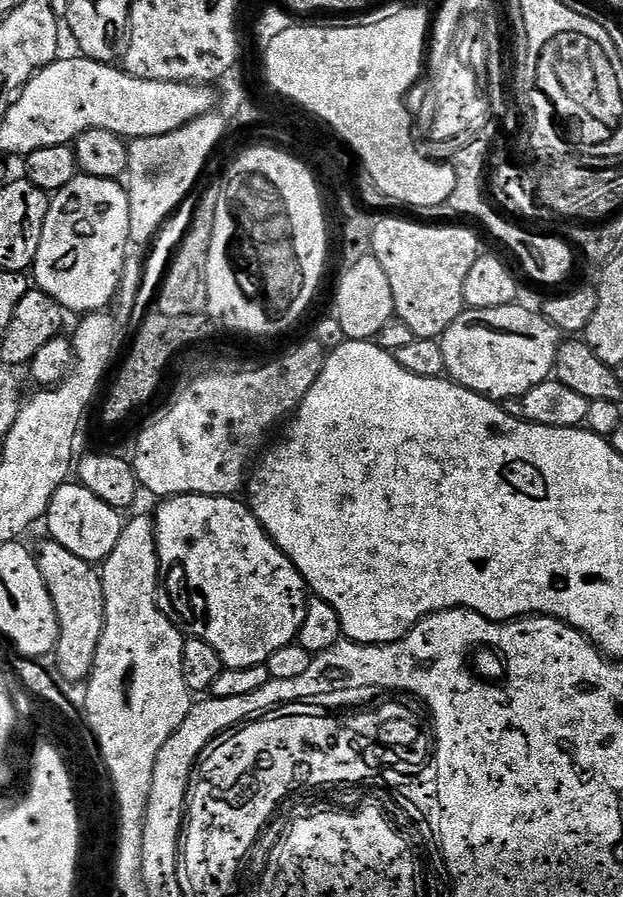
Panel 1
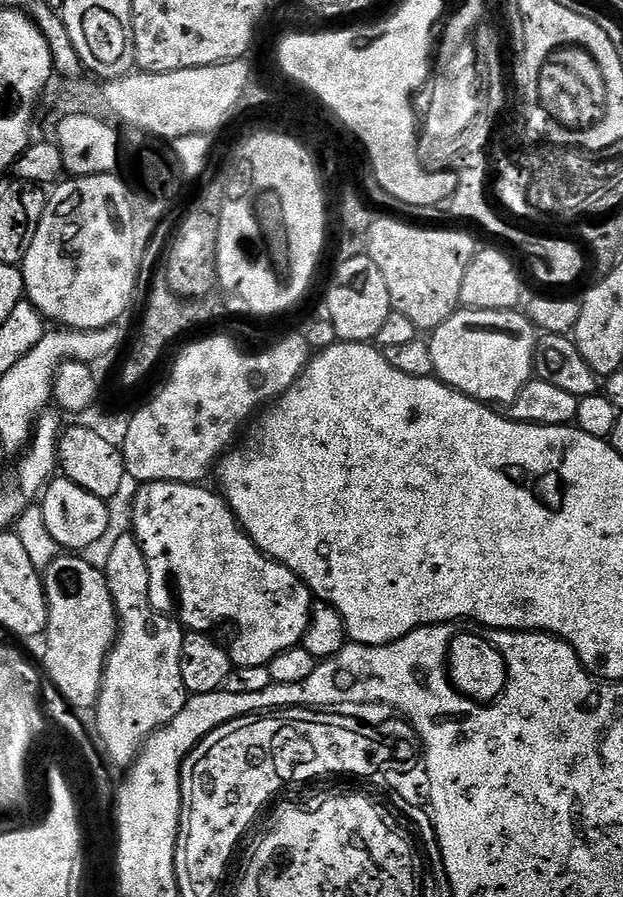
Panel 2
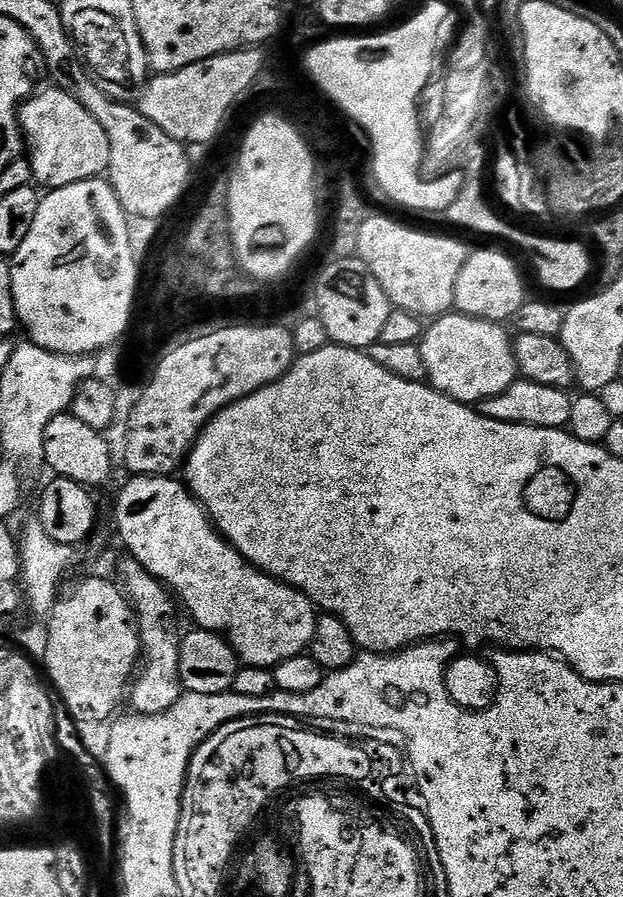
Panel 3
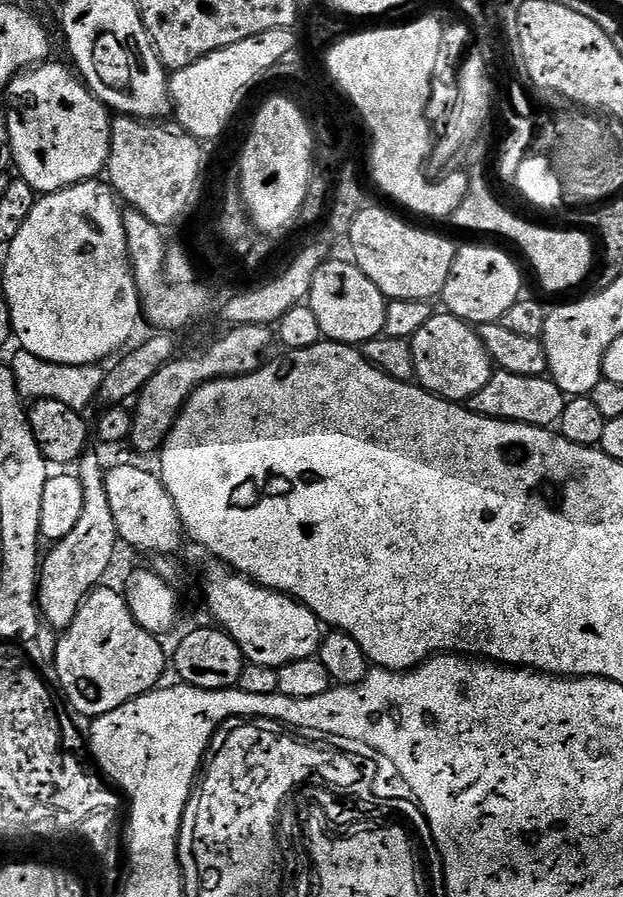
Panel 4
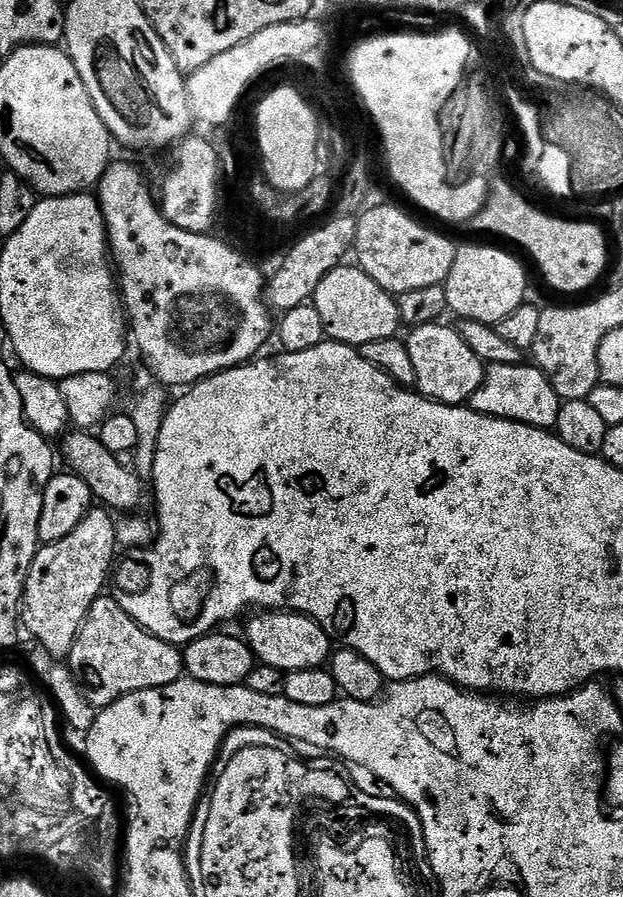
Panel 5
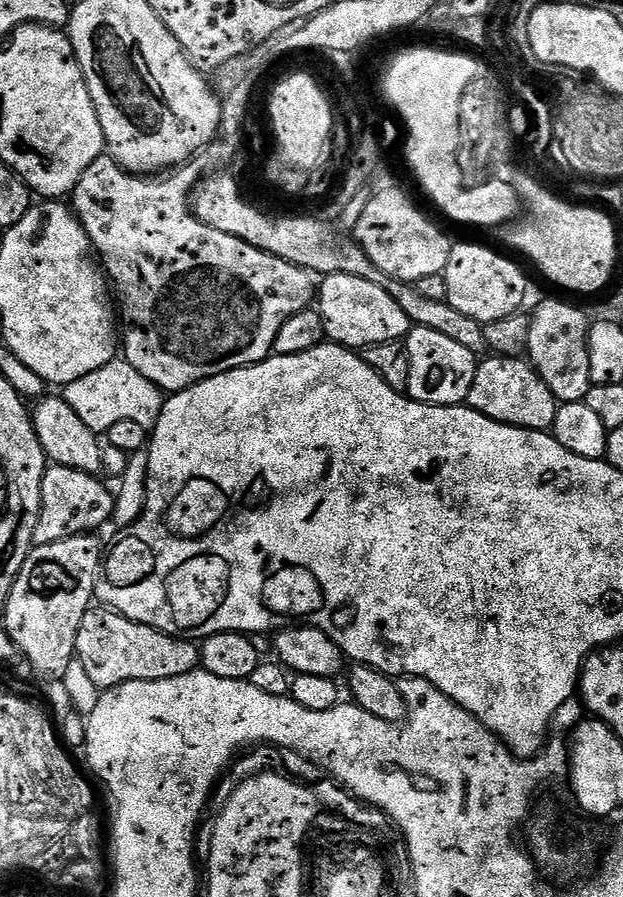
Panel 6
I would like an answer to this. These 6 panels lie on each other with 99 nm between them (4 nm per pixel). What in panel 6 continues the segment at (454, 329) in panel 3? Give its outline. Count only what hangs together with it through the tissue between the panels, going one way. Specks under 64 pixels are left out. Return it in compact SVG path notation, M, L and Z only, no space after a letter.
M413 327L406 337L410 358L410 382L406 393L412 400L434 406L460 406L467 401L470 386L474 386L474 374L478 357L470 354L466 346L438 334L438 330Z

